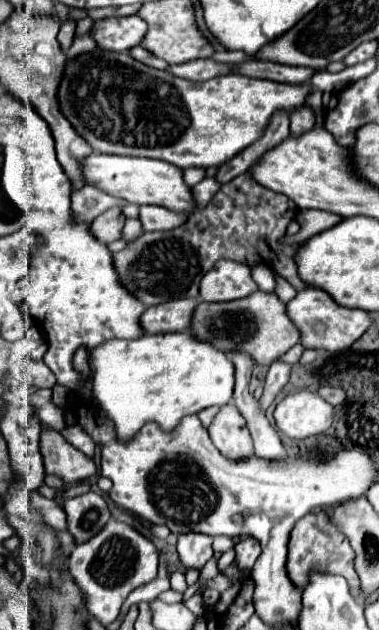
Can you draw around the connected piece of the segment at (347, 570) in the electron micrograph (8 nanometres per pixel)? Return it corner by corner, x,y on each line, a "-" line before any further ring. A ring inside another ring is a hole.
323,512
317,514
307,514
303,516
293,532
291,532
291,540
289,540
289,556
287,556
287,574
291,576
289,580
297,586
297,588
305,588
311,570
321,572
321,574
341,574
347,582
349,582
349,590
355,598
361,596
361,580
355,572
353,566
355,560
355,552
351,548
351,544
347,542
347,538
343,534
339,534
339,530
335,530
329,522
329,518

